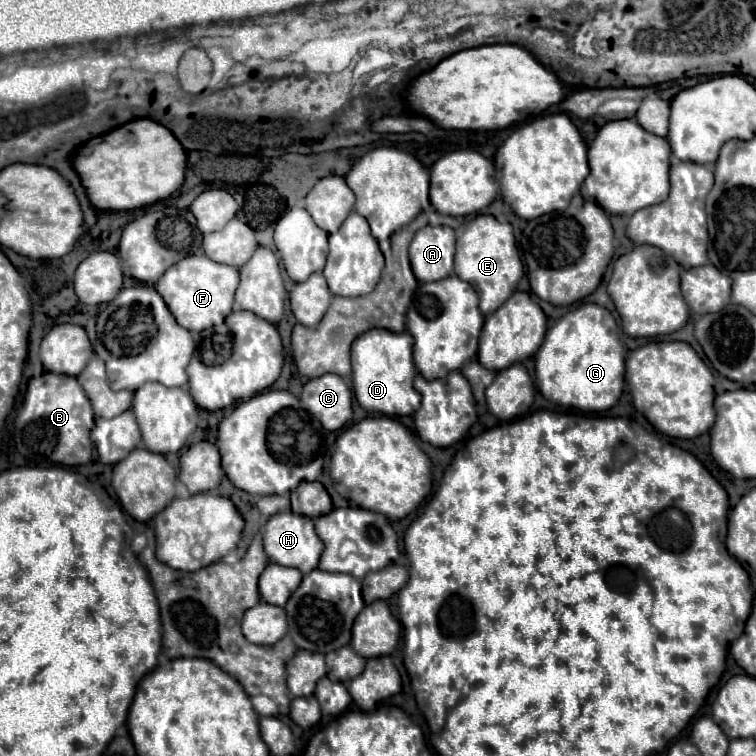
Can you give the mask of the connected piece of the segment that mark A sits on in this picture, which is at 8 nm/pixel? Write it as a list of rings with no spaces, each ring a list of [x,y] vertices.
[[[449,226],[421,228],[409,246],[409,260],[415,278],[419,282],[447,278],[453,270],[453,254],[455,254],[453,228]]]

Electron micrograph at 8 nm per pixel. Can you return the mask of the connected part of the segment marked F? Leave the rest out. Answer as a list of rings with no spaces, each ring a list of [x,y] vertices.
[[[185,256],[179,264],[173,264],[155,284],[157,292],[167,302],[179,326],[201,332],[215,324],[221,324],[233,308],[233,294],[239,284],[239,270],[229,264],[219,264],[207,256]]]

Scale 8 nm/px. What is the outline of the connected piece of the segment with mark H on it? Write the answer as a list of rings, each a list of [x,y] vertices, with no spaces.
[[[277,512],[267,520],[265,530],[263,530],[263,546],[271,562],[297,568],[303,574],[311,572],[311,568],[317,568],[321,552],[323,552],[323,542],[313,530],[313,520],[301,514],[293,514],[293,512]]]

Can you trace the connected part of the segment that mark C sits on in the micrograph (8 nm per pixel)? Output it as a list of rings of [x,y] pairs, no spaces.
[[[323,374],[309,380],[301,392],[301,404],[329,432],[339,430],[353,416],[351,390],[337,374]]]

